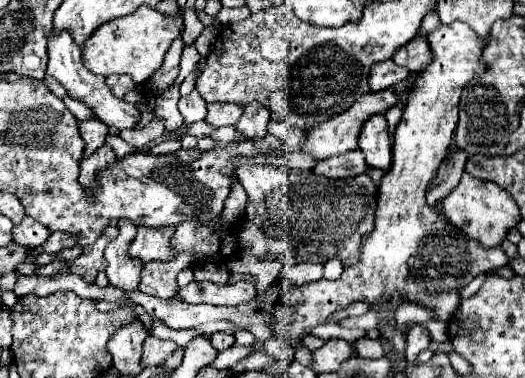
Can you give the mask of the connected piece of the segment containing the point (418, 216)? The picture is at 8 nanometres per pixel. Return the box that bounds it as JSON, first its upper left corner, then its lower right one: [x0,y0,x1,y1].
[16,23,508,347]

